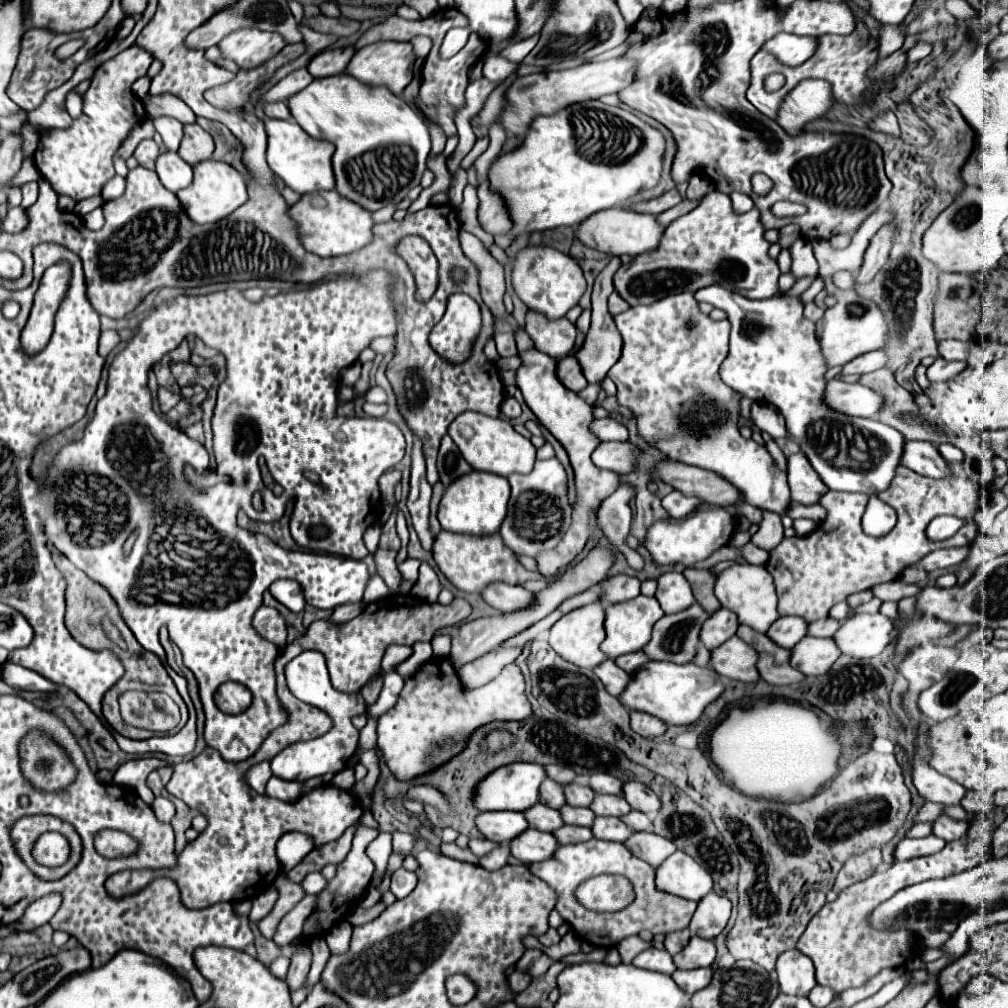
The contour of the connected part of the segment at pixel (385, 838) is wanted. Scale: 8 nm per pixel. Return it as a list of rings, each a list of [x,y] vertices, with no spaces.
[[[379,833],[377,839],[367,849],[367,855],[369,855],[369,859],[375,863],[376,867],[373,875],[373,881],[376,886],[379,886],[381,883],[381,878],[387,867],[387,859],[389,859],[391,851],[393,851],[393,847],[391,847],[391,835],[389,833]]]

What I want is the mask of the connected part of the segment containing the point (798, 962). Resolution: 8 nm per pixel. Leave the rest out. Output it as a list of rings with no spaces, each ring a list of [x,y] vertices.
[[[789,949],[781,953],[775,965],[777,983],[787,995],[809,995],[815,983],[815,969],[807,955],[797,949]]]

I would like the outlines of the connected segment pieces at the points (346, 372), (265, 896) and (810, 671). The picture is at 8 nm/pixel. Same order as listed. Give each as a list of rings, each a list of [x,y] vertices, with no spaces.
[[[357,361],[357,363],[353,363],[351,367],[343,369],[341,379],[343,379],[343,383],[345,383],[345,385],[353,385],[353,383],[359,379],[359,375],[361,375],[361,363]]]
[[[271,887],[271,891],[265,891],[257,899],[252,900],[252,908],[249,914],[249,920],[251,922],[258,922],[263,918],[263,915],[267,915],[273,909],[273,905],[275,905],[275,901],[279,897],[279,893],[273,891],[273,889],[275,887]]]
[[[807,635],[791,649],[789,663],[803,675],[817,677],[821,673],[827,673],[839,655],[841,651],[831,639],[817,639]]]

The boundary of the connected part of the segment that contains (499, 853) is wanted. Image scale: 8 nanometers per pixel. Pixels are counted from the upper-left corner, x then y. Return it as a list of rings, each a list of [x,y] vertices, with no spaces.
[[[499,845],[497,849],[493,849],[485,857],[481,857],[479,865],[487,871],[495,871],[495,869],[501,869],[507,863],[507,857],[509,857],[509,845]]]

